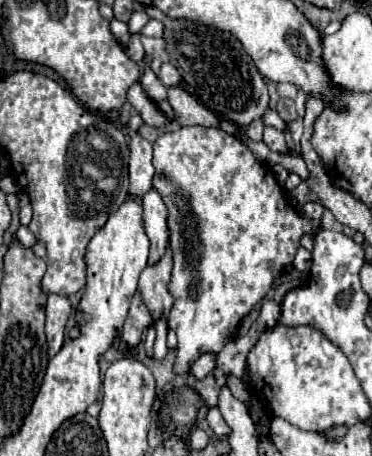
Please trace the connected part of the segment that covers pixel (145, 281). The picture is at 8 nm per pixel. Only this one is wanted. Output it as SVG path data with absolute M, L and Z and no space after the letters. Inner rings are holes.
M167 246L165 256L157 264L147 266L141 272L141 278L139 278L139 292L141 292L143 302L147 304L147 308L151 310L155 320L161 318L161 316L167 316L171 306L173 306L173 298L167 290L167 282L169 282L169 276L171 276L171 266L173 266L171 256L173 256L171 248Z

